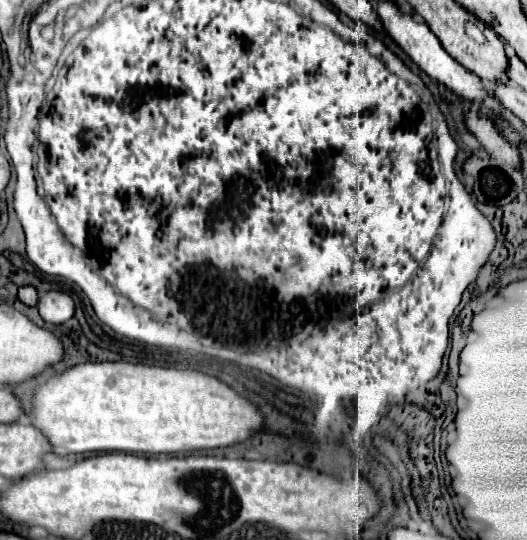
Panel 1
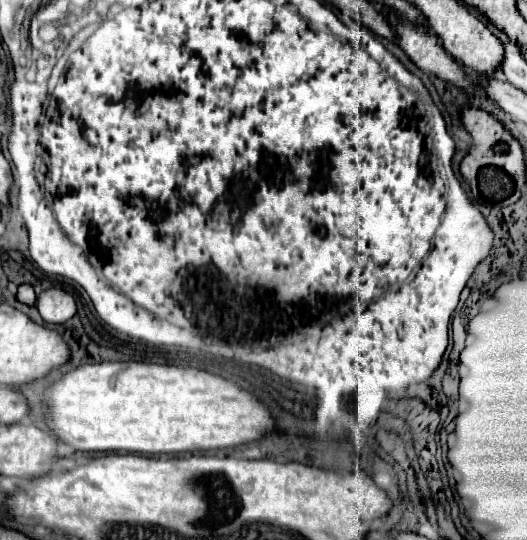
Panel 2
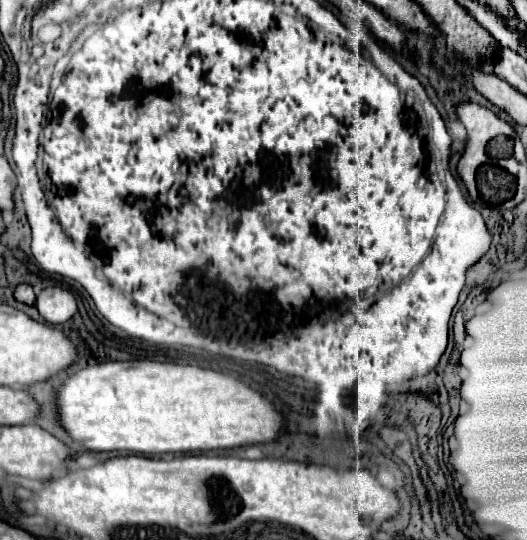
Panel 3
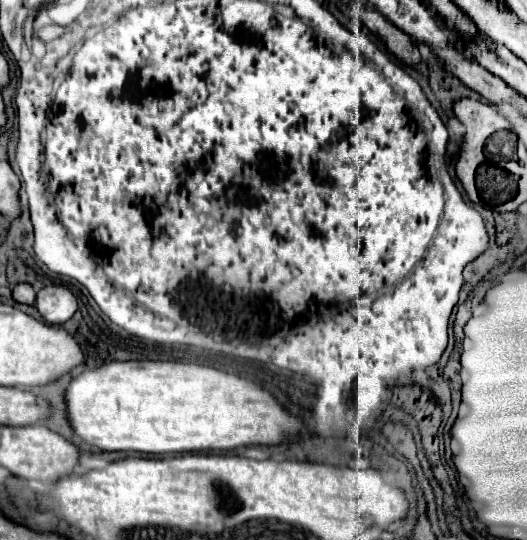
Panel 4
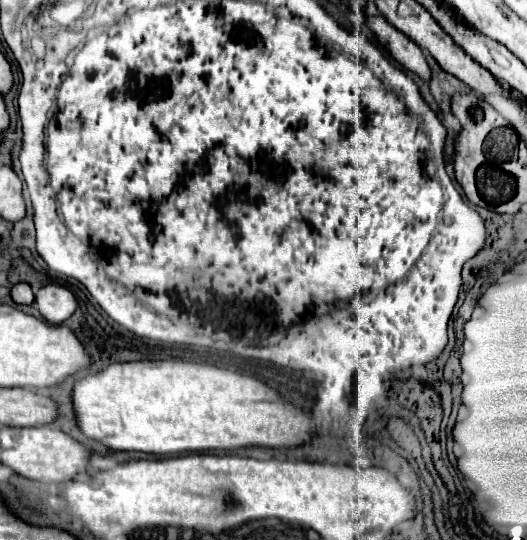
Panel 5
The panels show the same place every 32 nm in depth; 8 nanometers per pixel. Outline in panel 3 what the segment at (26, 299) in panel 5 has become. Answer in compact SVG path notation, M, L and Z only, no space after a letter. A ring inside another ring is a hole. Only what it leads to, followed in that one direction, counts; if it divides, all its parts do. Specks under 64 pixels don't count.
M18 284L16 286L16 290L14 290L14 298L18 300L18 302L24 302L24 304L34 304L34 300L36 300L36 296L34 296L34 290L32 290L32 286L30 284Z

